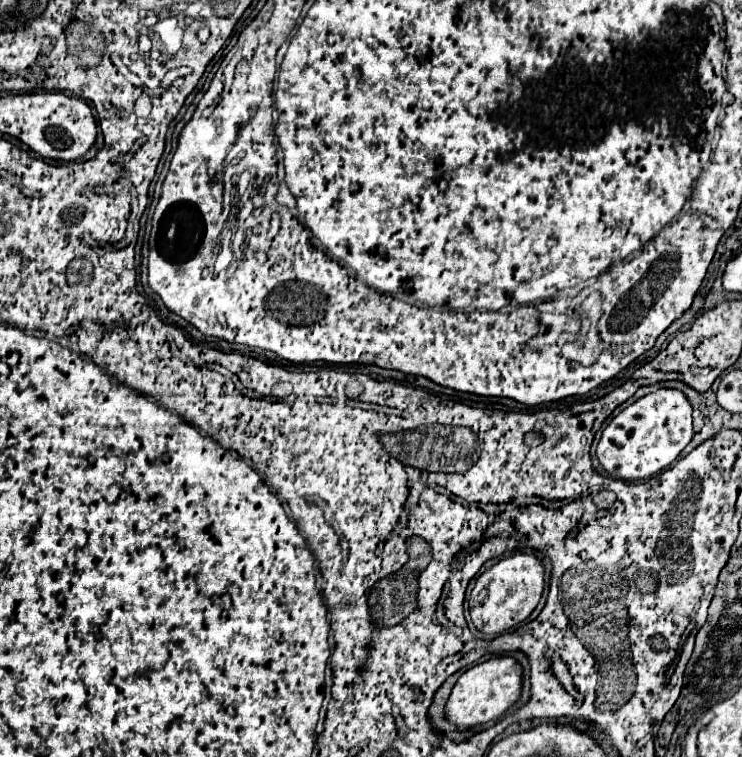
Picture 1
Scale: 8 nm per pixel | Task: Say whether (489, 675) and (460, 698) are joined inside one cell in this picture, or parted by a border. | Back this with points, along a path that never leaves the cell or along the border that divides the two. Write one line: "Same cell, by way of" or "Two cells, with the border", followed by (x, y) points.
Same cell, by way of (474, 684)

